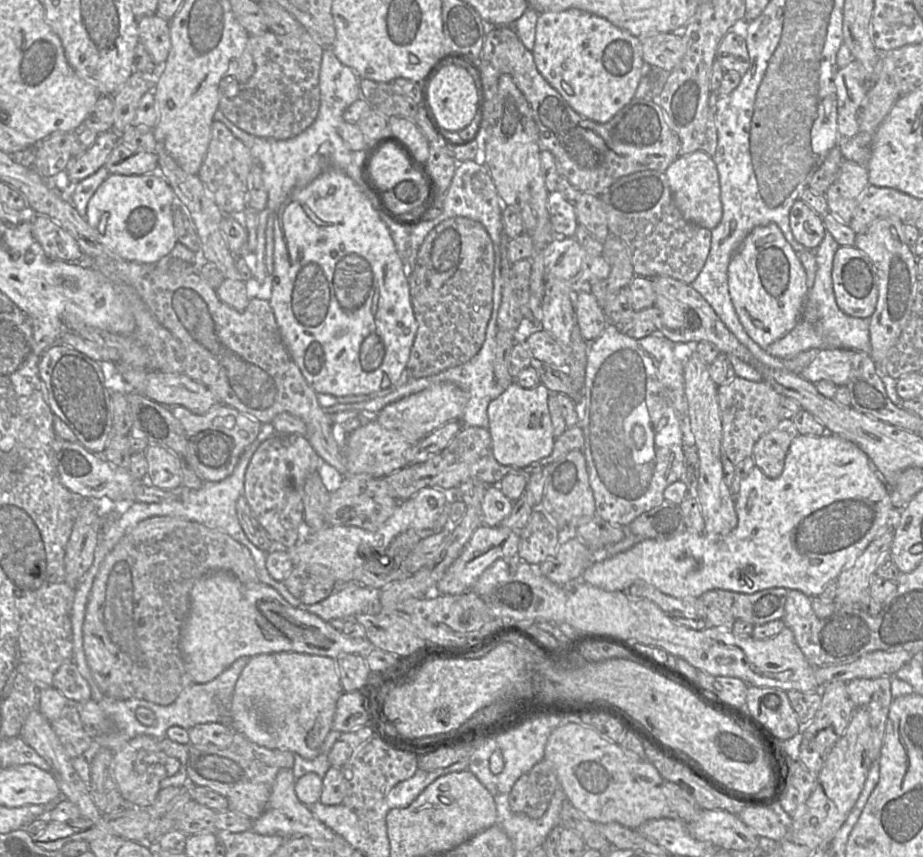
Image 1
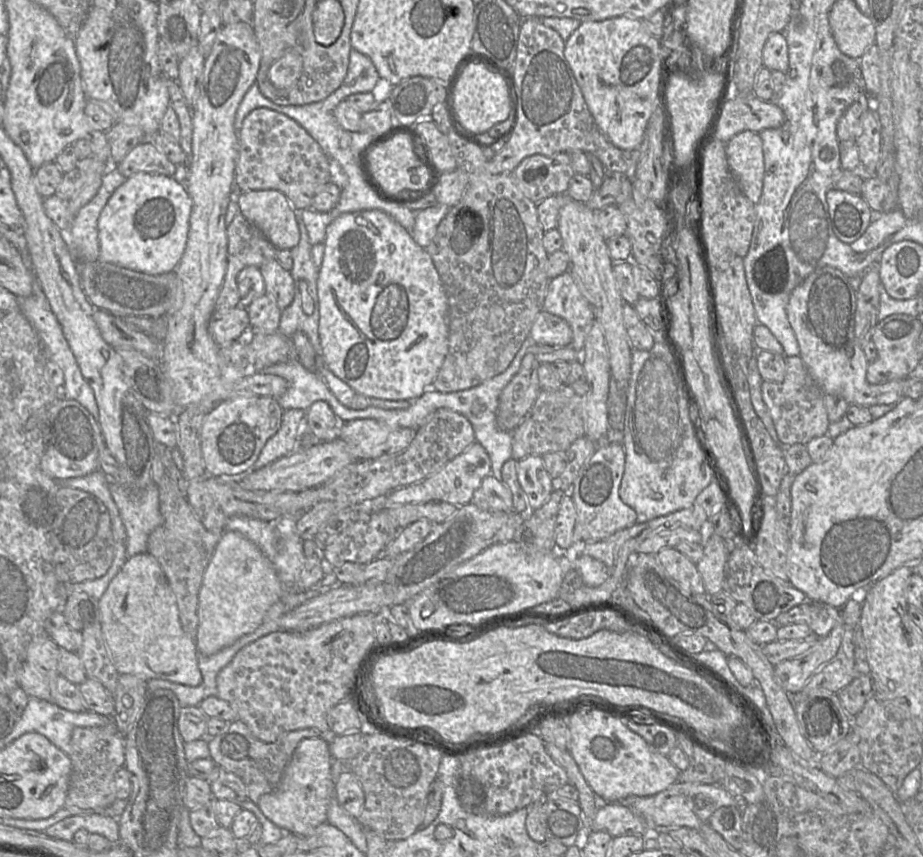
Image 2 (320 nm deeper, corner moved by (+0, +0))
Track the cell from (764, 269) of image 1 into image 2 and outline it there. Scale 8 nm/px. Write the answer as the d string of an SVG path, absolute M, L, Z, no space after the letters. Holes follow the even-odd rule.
M825 266L808 275L790 294L786 312L794 331L799 356L824 394L844 398L850 405L894 405L902 397L904 379L884 384L867 382L868 361L855 335L856 289L840 270Z

